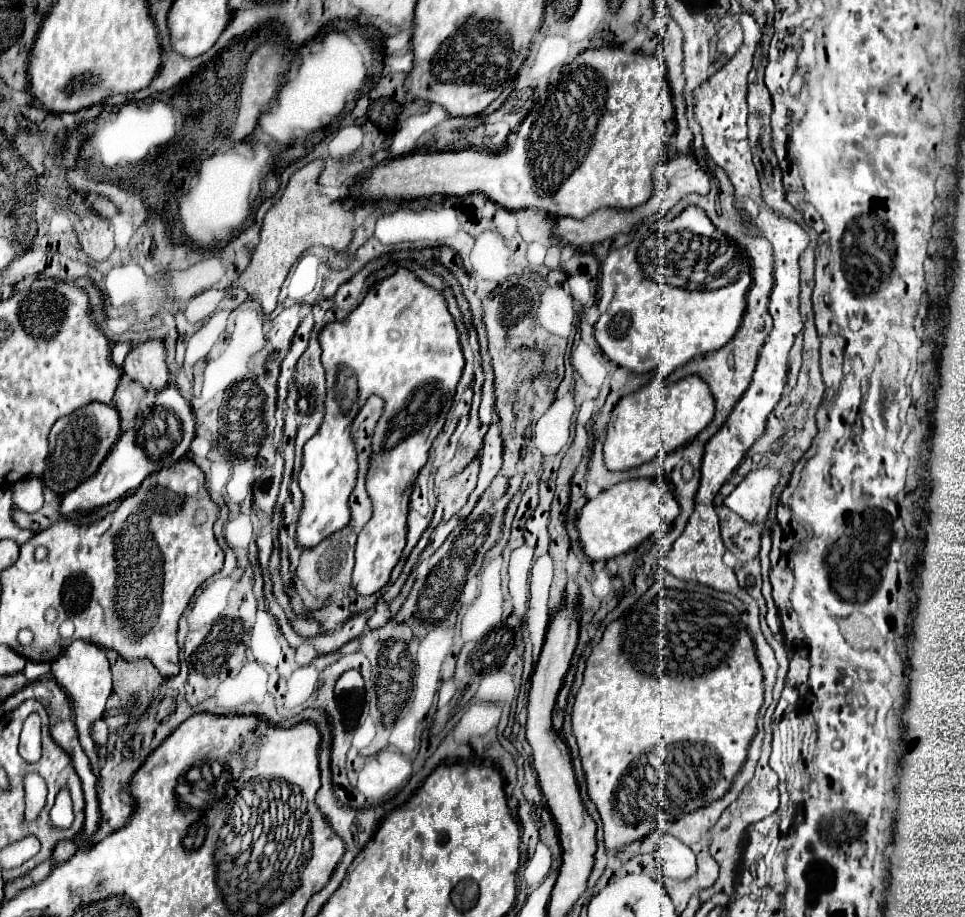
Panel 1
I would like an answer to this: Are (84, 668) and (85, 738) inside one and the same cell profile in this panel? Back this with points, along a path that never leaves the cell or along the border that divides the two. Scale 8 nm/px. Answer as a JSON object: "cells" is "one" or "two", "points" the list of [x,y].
{"cells":"one","points":[[86,704]]}

